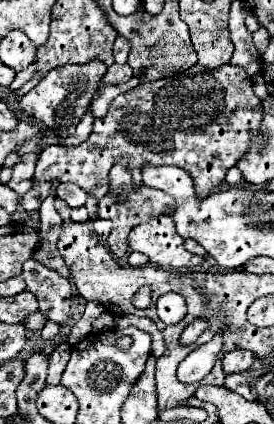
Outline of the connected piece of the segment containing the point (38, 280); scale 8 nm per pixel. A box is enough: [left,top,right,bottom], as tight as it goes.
[23,258,71,324]

